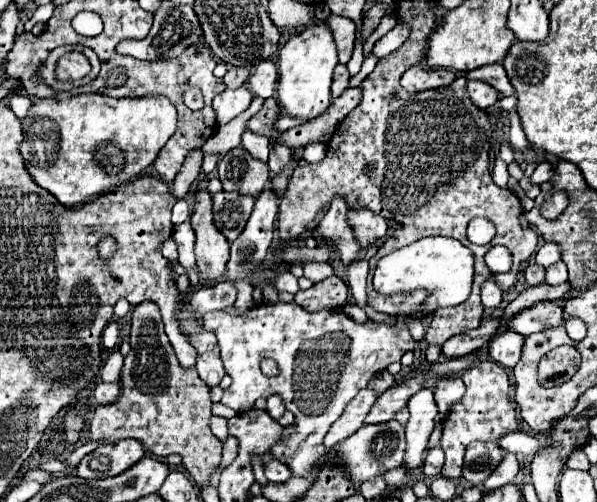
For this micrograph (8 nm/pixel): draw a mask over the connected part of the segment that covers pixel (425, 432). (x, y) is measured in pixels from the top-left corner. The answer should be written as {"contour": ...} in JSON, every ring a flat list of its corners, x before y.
{"contour":[[422,388,416,392,410,402,410,420,406,424,406,470,420,468,424,464,424,452,428,446,428,438,434,430,434,418,438,414,438,406,434,402,434,394,430,388]]}

